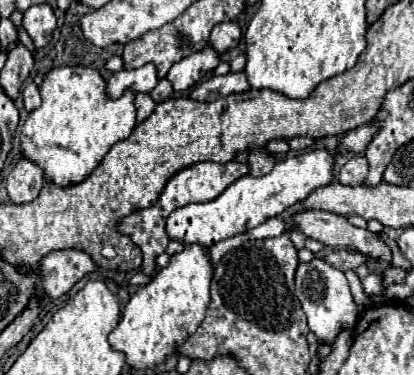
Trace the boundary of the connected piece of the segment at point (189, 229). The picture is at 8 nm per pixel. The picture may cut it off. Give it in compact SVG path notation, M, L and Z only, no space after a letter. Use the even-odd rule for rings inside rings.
M313 149L301 155L291 155L285 161L279 161L267 175L245 175L237 179L213 201L189 203L185 207L175 209L167 217L165 231L175 241L201 243L205 247L211 247L223 239L253 229L271 217L277 217L287 207L303 201L317 187L329 185L333 179L333 165L335 157L327 149Z

